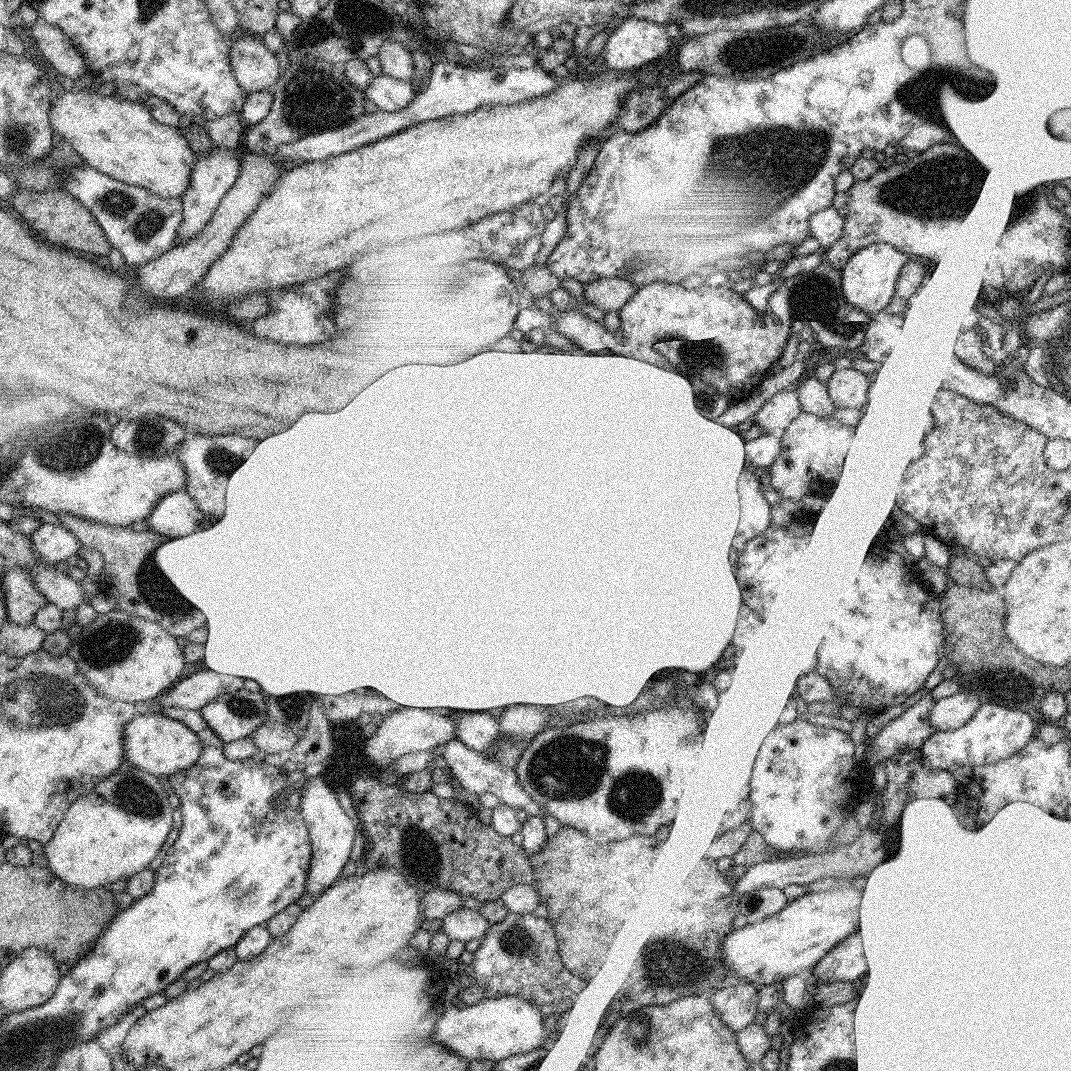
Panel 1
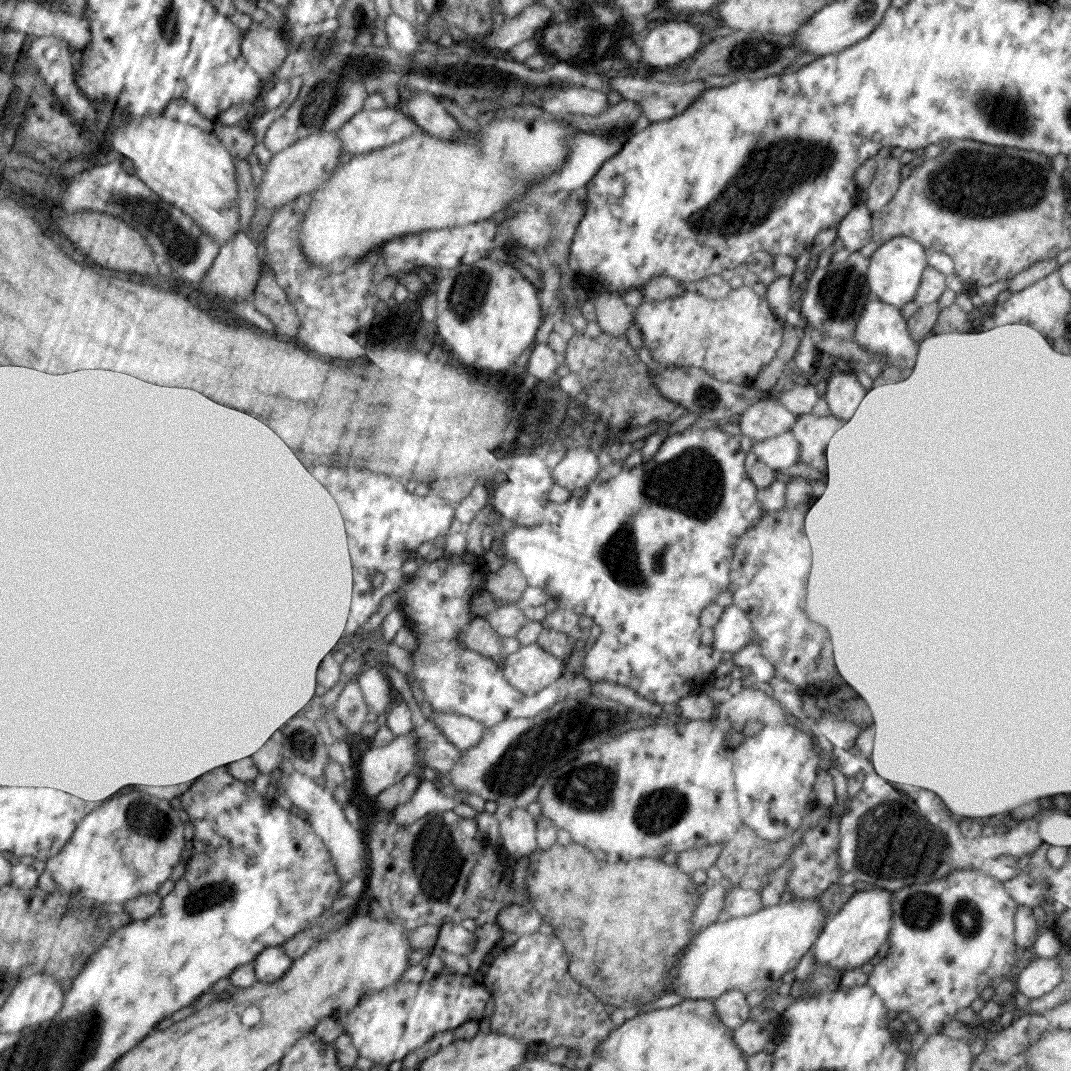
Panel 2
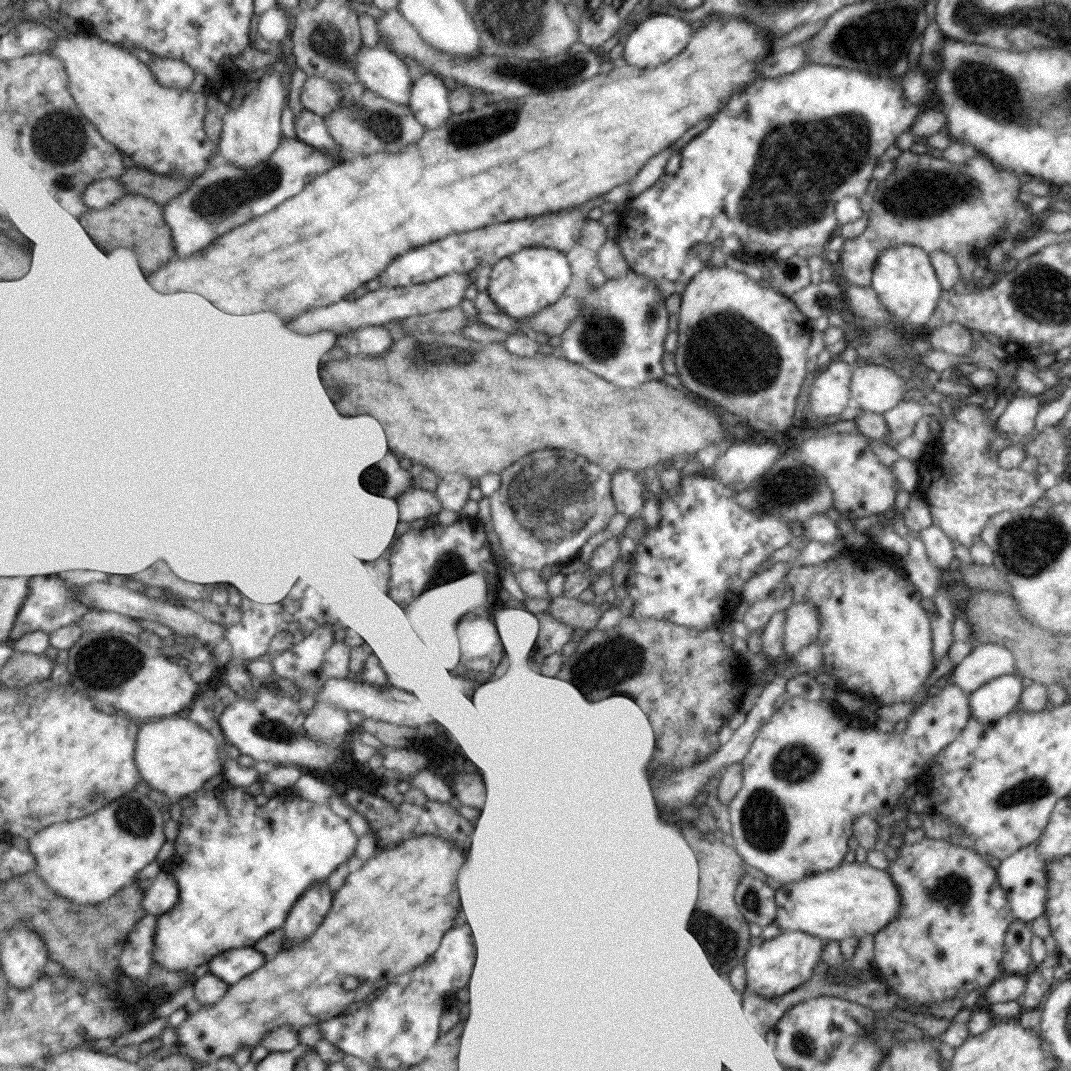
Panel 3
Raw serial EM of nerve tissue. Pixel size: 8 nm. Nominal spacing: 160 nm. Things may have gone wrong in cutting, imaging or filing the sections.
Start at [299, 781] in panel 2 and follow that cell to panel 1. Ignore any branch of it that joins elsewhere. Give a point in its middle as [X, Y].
[335, 833]

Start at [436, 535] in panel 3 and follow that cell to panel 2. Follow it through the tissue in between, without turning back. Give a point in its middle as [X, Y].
[456, 681]

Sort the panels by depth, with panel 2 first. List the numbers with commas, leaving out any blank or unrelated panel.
2, 1, 3

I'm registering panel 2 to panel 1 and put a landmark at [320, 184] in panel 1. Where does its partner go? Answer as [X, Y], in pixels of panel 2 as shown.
[341, 184]

